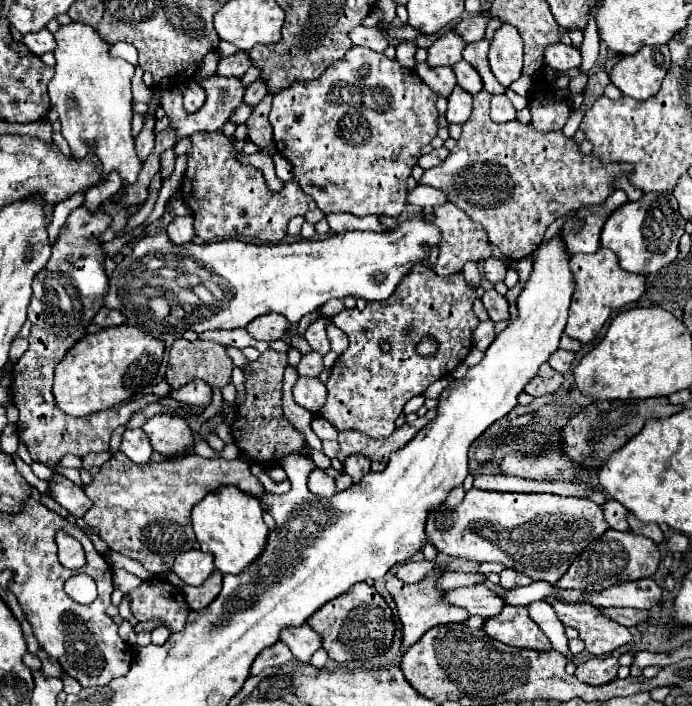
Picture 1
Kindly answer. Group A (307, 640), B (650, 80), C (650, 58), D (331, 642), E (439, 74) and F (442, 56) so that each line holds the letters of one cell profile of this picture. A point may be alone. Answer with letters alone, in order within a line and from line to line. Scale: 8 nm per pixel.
A
B C
D
E
F

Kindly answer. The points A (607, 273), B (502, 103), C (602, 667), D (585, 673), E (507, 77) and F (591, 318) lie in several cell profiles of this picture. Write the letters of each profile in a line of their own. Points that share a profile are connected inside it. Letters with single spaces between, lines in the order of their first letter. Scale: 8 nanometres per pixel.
A F
B
C D
E

